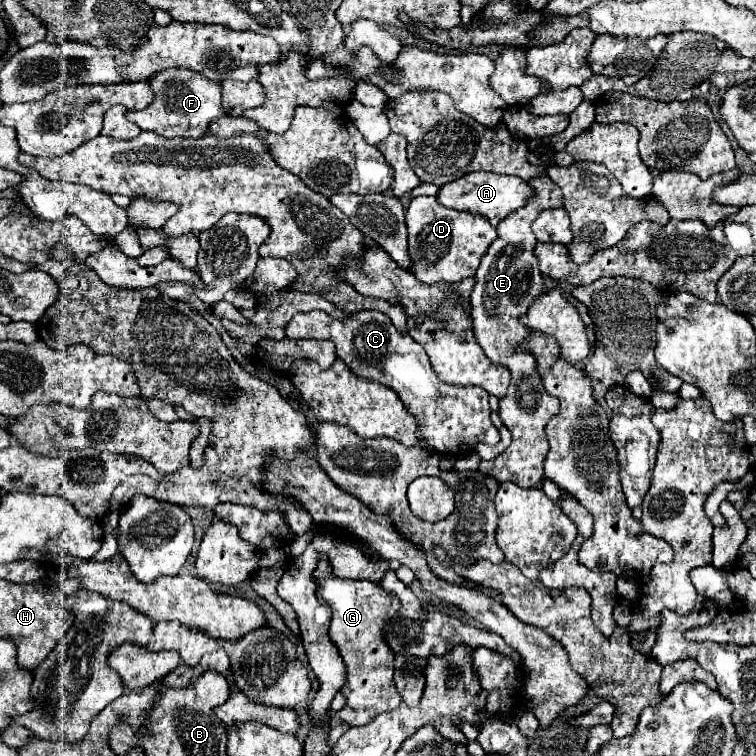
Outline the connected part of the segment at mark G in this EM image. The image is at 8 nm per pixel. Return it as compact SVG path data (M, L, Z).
M326 557L320 559L320 565L316 569L316 581L318 599L332 607L330 639L334 641L346 663L346 683L342 687L346 705L336 713L336 719L338 723L348 723L350 727L368 725L374 717L390 713L402 703L392 683L394 653L388 651L384 639L384 621L398 613L398 599L370 581L334 577Z

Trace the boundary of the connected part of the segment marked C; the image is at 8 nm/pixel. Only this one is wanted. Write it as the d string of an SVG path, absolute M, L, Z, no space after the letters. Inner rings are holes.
M324 311L296 313L286 327L286 337L332 341L336 345L338 359L342 359L352 373L390 387L402 399L406 409L414 413L422 449L438 455L462 457L472 453L478 443L496 445L500 441L500 433L490 421L490 395L476 385L458 387L442 383L436 377L422 345L408 335L400 335L392 321L380 311L360 311L348 319L334 319Z

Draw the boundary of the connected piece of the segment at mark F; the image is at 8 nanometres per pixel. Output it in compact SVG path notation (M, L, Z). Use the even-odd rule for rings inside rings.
M164 69L150 79L150 85L156 93L154 101L142 111L128 111L126 119L136 123L142 131L152 131L162 137L204 137L208 133L208 125L218 121L224 111L220 105L220 83L210 81L200 73L192 73L188 69Z

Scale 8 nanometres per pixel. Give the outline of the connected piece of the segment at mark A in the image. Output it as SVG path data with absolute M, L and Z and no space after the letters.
M476 171L476 173L468 173L464 177L460 177L460 179L452 181L452 183L442 185L440 191L436 193L436 199L440 201L440 205L444 205L448 209L484 215L490 221L490 225L496 227L508 213L520 209L532 193L534 193L532 187L526 181L522 181L520 177Z

